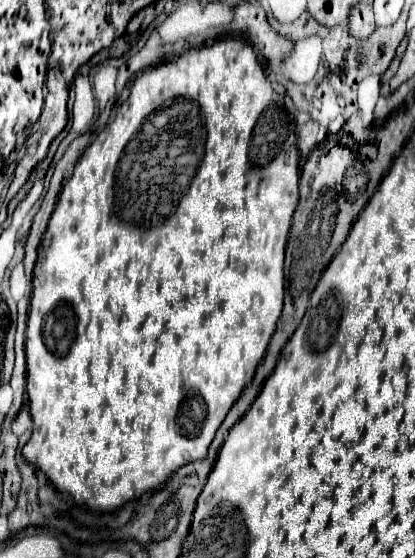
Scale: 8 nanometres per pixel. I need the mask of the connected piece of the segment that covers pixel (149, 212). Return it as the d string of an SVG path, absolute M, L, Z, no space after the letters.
M222 38L216 40L212 46L204 46L204 48L192 48L188 52L184 52L180 58L172 60L172 62L164 62L158 64L150 70L146 70L142 76L138 76L138 80L134 82L134 86L130 88L130 96L128 100L120 106L116 118L96 136L96 140L84 150L82 158L78 160L72 178L64 184L62 194L58 198L58 204L54 208L54 214L48 222L48 230L44 234L44 240L38 246L38 260L34 266L34 280L32 280L32 296L30 296L30 310L28 310L28 328L26 328L26 366L28 366L28 398L30 398L30 416L32 416L32 436L26 442L26 446L22 448L22 456L28 464L32 464L34 468L42 470L48 478L48 482L58 490L58 492L66 492L72 496L72 500L80 506L88 506L92 512L110 512L114 514L118 508L122 508L126 502L138 500L142 494L150 492L150 490L158 490L160 486L164 486L168 482L168 478L184 464L200 460L206 456L210 442L214 440L216 430L220 428L222 420L226 418L228 410L232 408L232 404L242 396L242 390L252 382L256 368L260 364L260 360L264 358L266 346L272 338L272 332L276 330L276 320L280 318L282 312L282 298L284 298L284 248L286 248L286 240L290 234L290 224L292 224L292 214L296 210L298 204L298 180L300 180L300 170L298 170L298 146L296 146L296 132L294 132L296 124L294 124L294 116L292 112L288 112L286 102L276 98L276 92L270 84L270 80L264 76L264 66L260 64L260 58L256 56L256 52L252 52L252 48L248 48L248 44L244 44L238 38Z

